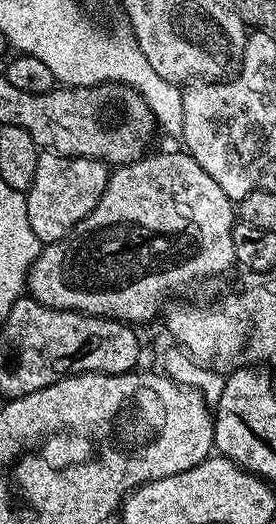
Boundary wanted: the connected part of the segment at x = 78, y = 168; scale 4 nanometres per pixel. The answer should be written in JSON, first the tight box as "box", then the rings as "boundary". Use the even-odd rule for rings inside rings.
{"box":[25,152,109,244],"boundary":[[[54,152],[40,153],[37,176],[33,176],[33,184],[25,191],[29,228],[33,228],[37,240],[41,244],[61,240],[81,220],[85,220],[85,216],[97,208],[108,177],[109,167],[105,162],[92,158],[66,158]]]}

